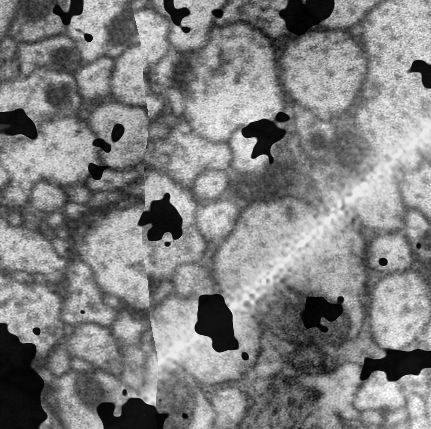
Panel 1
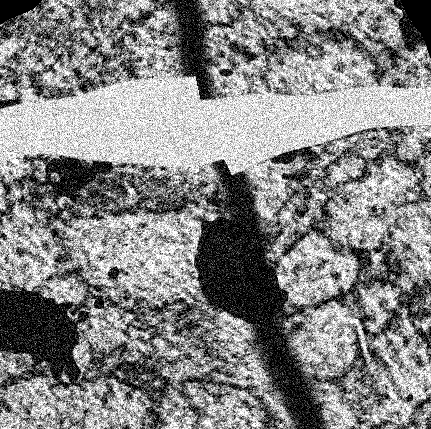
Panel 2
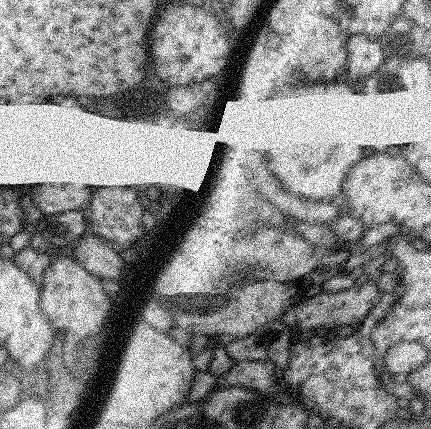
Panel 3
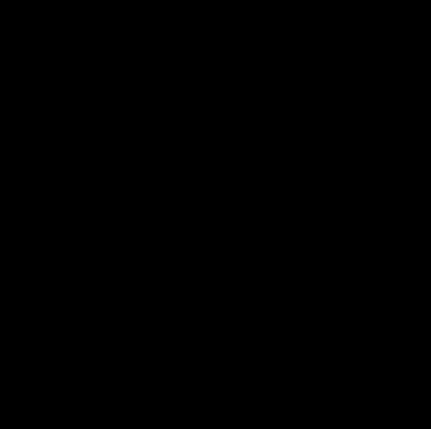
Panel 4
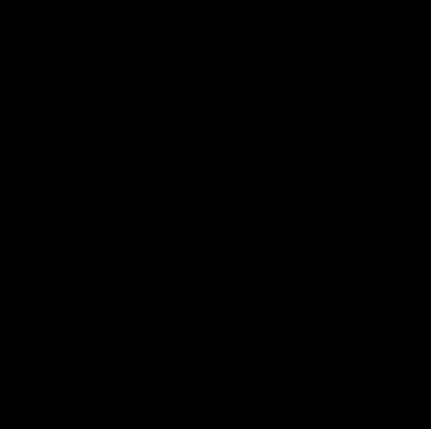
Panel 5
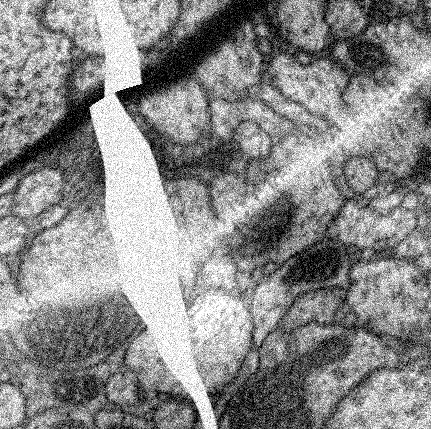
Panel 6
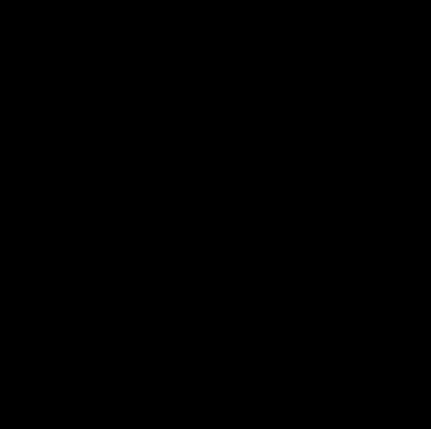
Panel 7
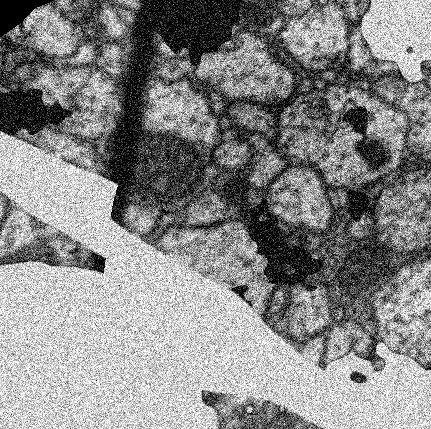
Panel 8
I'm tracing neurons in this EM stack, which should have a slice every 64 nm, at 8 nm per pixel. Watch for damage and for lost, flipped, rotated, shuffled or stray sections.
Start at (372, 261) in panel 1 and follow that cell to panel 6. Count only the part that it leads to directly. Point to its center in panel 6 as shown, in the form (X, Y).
(7, 237)

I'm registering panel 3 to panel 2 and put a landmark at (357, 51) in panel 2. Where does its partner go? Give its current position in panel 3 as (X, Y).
(365, 310)

